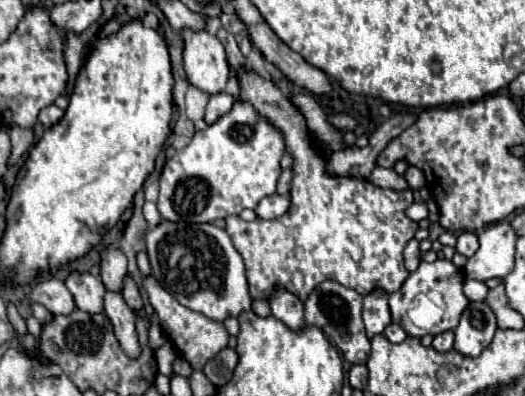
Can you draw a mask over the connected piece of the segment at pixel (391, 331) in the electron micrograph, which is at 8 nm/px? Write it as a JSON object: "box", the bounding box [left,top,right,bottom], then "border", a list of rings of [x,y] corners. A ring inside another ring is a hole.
{"box":[384,323,406,343],"border":[[[390,323],[386,329],[384,329],[384,337],[392,343],[402,343],[406,339],[406,333],[404,329],[398,325],[398,323]]]}

